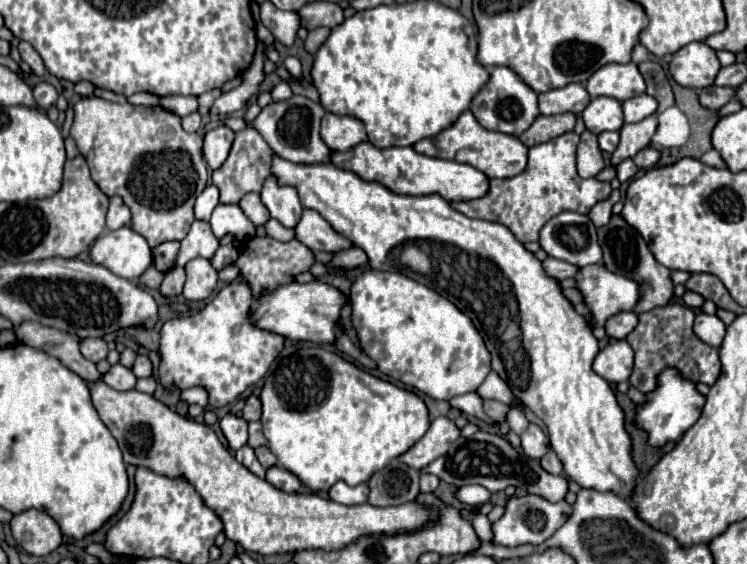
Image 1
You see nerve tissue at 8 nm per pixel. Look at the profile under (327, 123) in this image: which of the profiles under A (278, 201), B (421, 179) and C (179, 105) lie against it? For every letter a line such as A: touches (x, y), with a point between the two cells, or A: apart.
A: apart
B: touches (350, 148)
C: apart

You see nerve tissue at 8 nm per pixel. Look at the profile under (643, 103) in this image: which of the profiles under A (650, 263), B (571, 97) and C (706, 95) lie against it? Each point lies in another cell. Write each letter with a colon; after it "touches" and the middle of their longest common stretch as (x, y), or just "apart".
A: apart
B: apart
C: apart

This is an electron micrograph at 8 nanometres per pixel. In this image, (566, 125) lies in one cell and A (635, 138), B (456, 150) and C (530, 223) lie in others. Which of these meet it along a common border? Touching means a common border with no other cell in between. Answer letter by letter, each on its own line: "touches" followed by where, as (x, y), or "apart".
A: apart
B: touches (522, 142)
C: touches (550, 139)

